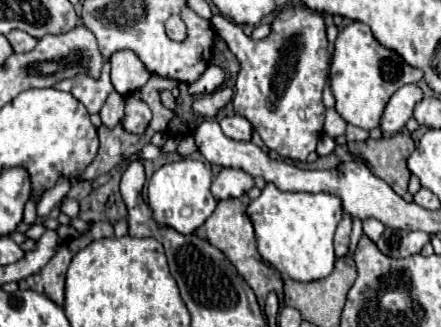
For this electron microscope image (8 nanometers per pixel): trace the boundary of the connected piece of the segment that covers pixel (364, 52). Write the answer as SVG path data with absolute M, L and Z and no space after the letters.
M360 21L346 25L336 37L330 63L330 89L336 99L336 111L346 123L366 131L376 129L390 95L402 85L418 83L422 77L422 69L408 65L396 51L380 45L374 39L370 27Z

